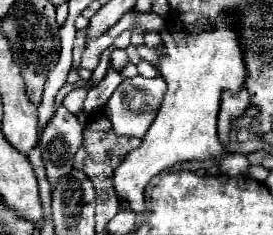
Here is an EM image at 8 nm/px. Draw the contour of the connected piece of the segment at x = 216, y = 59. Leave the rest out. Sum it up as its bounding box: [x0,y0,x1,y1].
[113,16,250,214]

